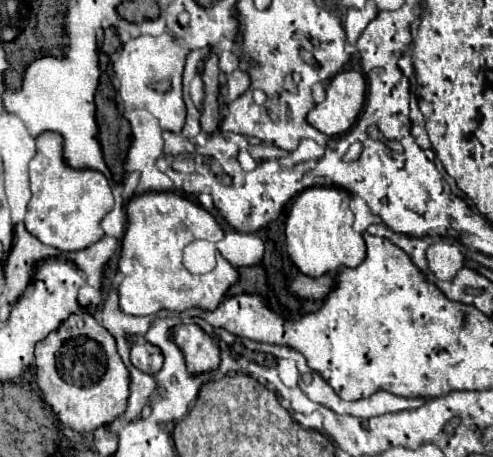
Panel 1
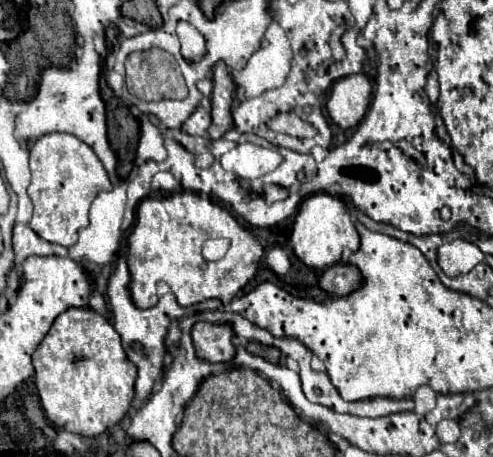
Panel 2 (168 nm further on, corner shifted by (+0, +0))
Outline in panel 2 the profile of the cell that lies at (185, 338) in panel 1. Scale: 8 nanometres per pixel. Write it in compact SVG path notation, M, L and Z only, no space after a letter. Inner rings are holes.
M198 321L192 327L192 341L196 355L208 363L228 363L234 357L234 345L230 343L232 329L228 325L212 325Z

